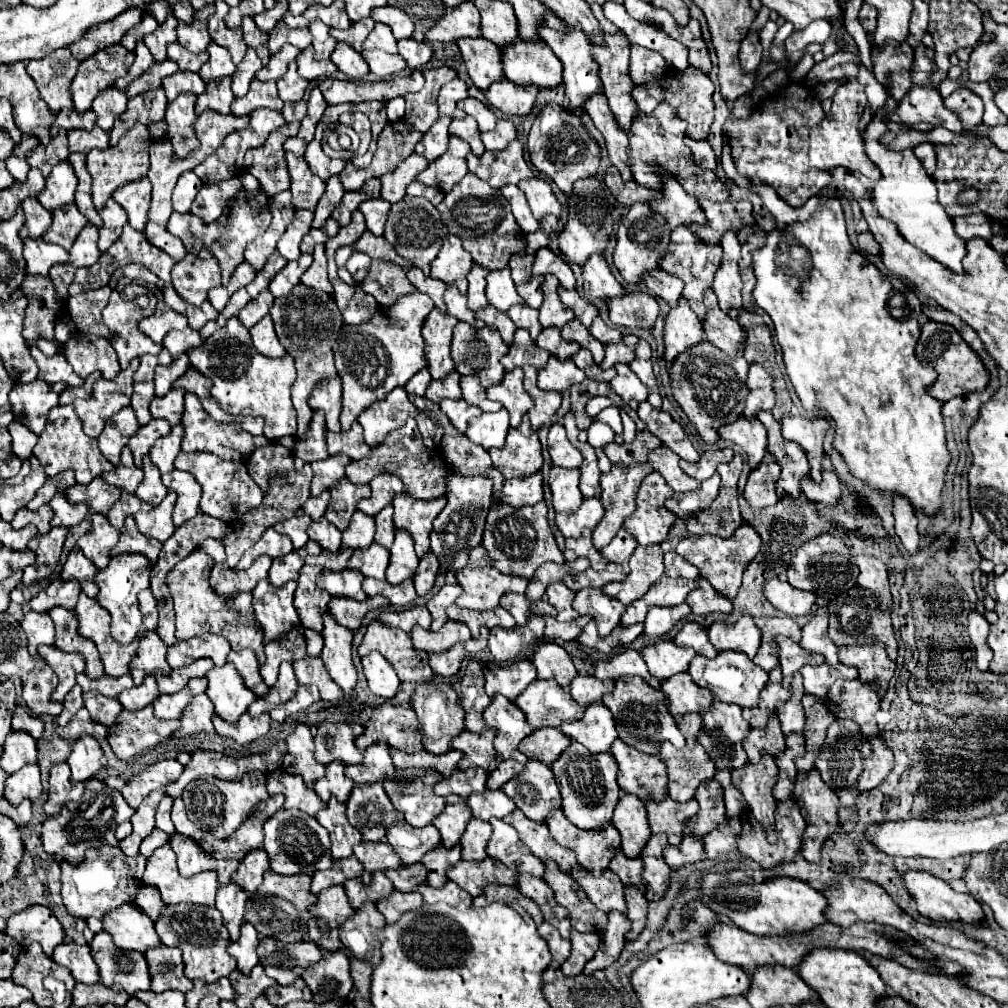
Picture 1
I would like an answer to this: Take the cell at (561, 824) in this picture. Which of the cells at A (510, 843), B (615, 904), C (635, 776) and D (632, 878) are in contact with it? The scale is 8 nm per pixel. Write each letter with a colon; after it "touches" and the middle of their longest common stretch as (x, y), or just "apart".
A: apart
B: touches (590, 872)
C: apart
D: touches (613, 858)

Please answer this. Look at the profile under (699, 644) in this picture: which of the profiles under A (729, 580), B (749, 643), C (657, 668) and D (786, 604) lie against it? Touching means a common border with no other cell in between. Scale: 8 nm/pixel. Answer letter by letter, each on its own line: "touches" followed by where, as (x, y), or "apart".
A: apart
B: touches (711, 642)
C: touches (685, 647)
D: apart

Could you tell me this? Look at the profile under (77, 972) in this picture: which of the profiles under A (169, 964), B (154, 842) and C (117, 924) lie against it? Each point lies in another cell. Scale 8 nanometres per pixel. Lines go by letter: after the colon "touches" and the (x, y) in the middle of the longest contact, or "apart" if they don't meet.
A: apart
B: apart
C: apart

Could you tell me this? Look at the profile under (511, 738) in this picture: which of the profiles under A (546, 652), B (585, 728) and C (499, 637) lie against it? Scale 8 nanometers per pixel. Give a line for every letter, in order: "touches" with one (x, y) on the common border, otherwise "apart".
A: apart
B: apart
C: apart

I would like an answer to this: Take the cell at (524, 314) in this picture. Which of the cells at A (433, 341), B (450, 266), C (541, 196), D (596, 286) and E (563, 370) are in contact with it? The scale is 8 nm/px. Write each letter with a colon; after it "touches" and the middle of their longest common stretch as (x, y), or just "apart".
A: apart
B: apart
C: apart
D: apart
E: apart

